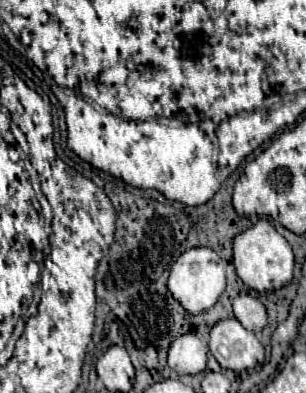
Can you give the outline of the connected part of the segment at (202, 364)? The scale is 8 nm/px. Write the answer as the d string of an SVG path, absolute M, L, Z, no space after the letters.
M194 334L178 336L168 352L168 366L176 374L200 374L206 368L208 346Z

